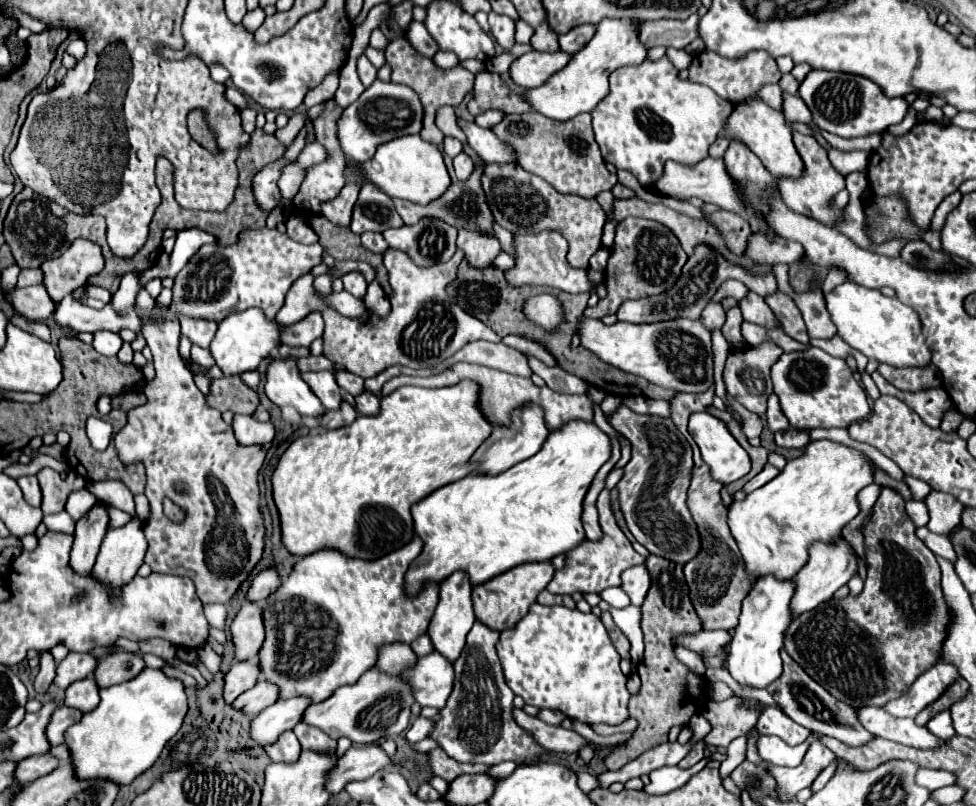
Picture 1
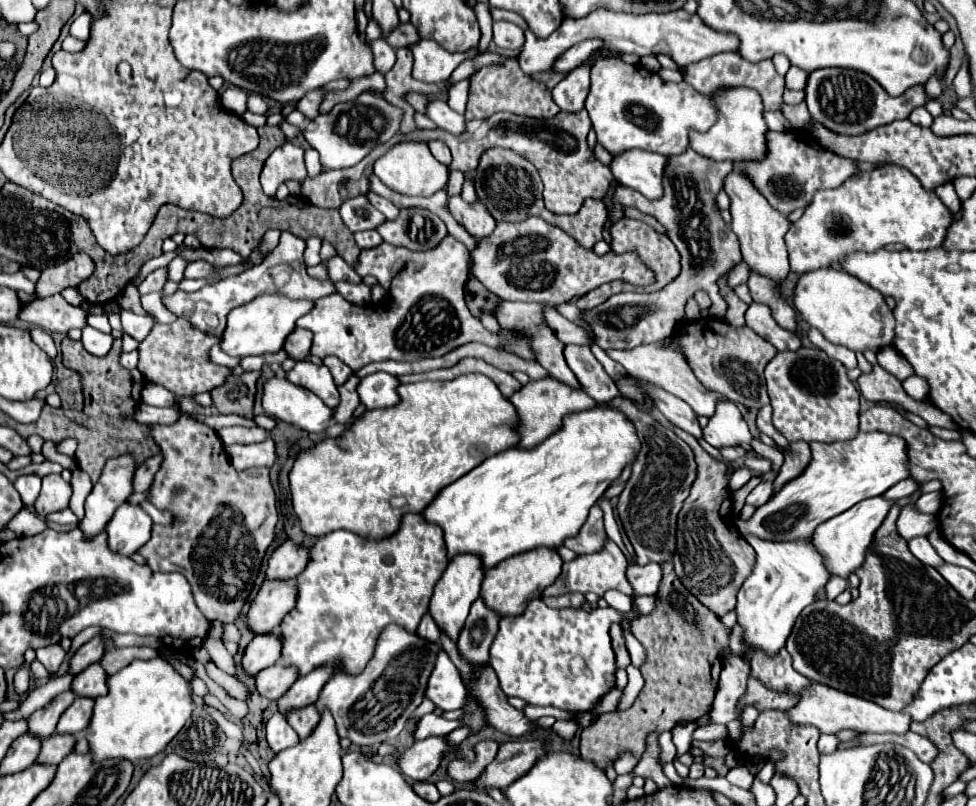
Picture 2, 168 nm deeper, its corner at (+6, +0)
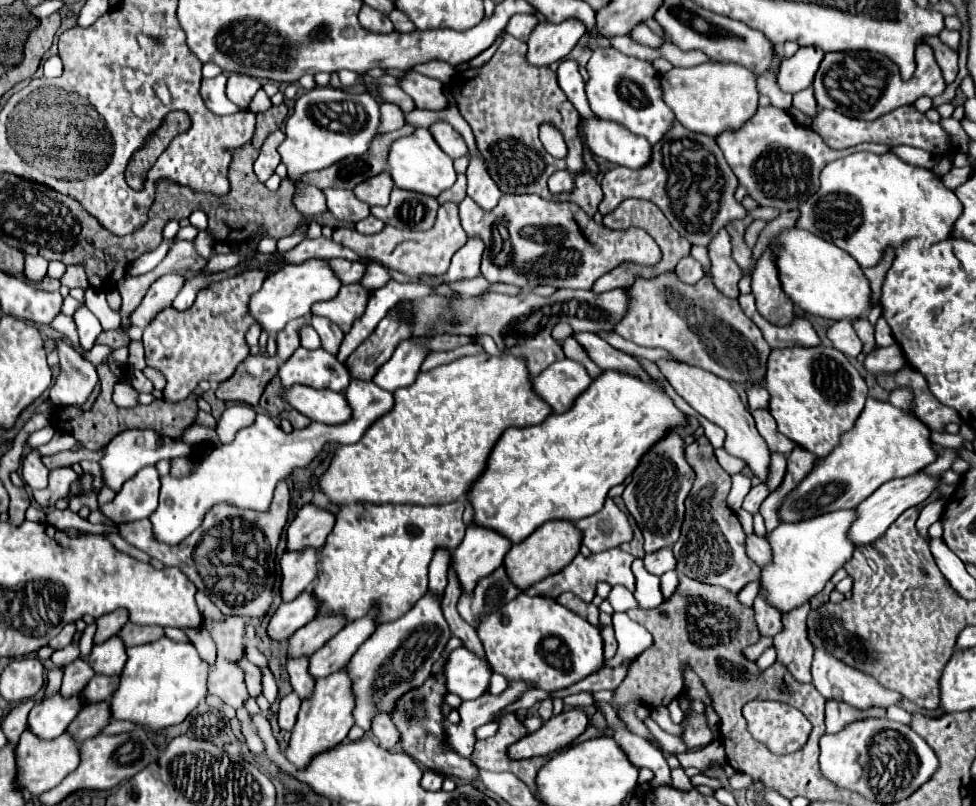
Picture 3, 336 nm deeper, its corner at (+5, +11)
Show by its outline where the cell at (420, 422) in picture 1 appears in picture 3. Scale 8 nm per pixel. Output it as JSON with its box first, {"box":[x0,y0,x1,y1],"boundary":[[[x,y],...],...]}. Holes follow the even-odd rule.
{"box":[321,353,551,505],"boundary":[[[487,353],[461,357],[421,373],[411,387],[395,391],[395,407],[383,415],[383,419],[377,419],[359,443],[341,445],[337,449],[329,471],[321,477],[321,489],[339,505],[351,501],[369,501],[377,505],[451,503],[463,499],[467,491],[471,491],[471,485],[483,475],[487,459],[507,427],[539,425],[551,413],[551,405],[533,391],[525,357],[507,353],[501,353],[499,357]]]}

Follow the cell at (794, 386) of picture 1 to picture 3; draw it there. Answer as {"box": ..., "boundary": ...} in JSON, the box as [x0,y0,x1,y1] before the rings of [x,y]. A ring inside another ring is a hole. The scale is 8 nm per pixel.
{"box":[765,345,867,459],"boundary":[[[823,345],[771,351],[767,373],[765,373],[765,387],[771,393],[769,413],[775,417],[779,431],[799,447],[817,455],[817,459],[829,455],[839,445],[841,435],[851,431],[867,399],[867,383],[859,375],[859,371],[849,363],[849,359],[841,351],[837,351],[835,347],[823,347]]]}

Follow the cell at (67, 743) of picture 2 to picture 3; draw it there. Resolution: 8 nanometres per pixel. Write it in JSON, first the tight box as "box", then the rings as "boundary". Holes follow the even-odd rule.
{"box":[67,701,111,743],"boundary":[[[109,701],[89,703],[87,707],[83,707],[83,711],[79,713],[79,719],[75,719],[75,723],[71,723],[67,731],[75,731],[75,739],[79,739],[81,743],[83,739],[99,735],[107,727],[109,721],[111,721],[111,703]]]}

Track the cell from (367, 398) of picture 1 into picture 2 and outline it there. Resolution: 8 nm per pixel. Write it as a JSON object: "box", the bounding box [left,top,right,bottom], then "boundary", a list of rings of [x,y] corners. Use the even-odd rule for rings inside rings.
{"box":[358,372,398,410],"boundary":[[[376,372],[360,380],[358,384],[358,394],[360,394],[360,404],[364,404],[368,410],[374,408],[388,408],[398,402],[398,380],[392,374],[386,372]]]}

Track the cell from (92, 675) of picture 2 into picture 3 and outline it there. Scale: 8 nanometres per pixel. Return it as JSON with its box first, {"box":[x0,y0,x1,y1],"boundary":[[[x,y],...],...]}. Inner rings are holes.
{"box":[89,635,127,675],"boundary":[[[113,635],[109,641],[95,645],[89,663],[95,667],[95,673],[105,673],[105,675],[119,675],[125,667],[127,661],[127,647],[119,635]]]}

